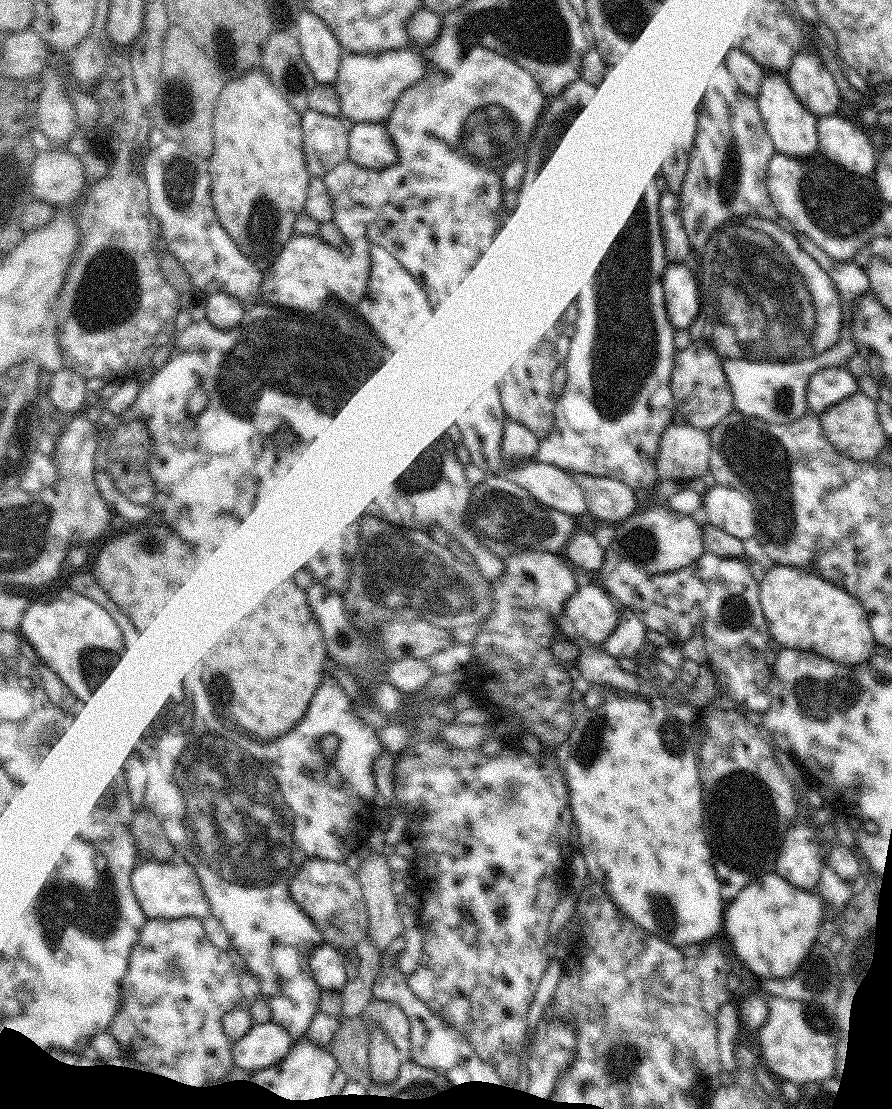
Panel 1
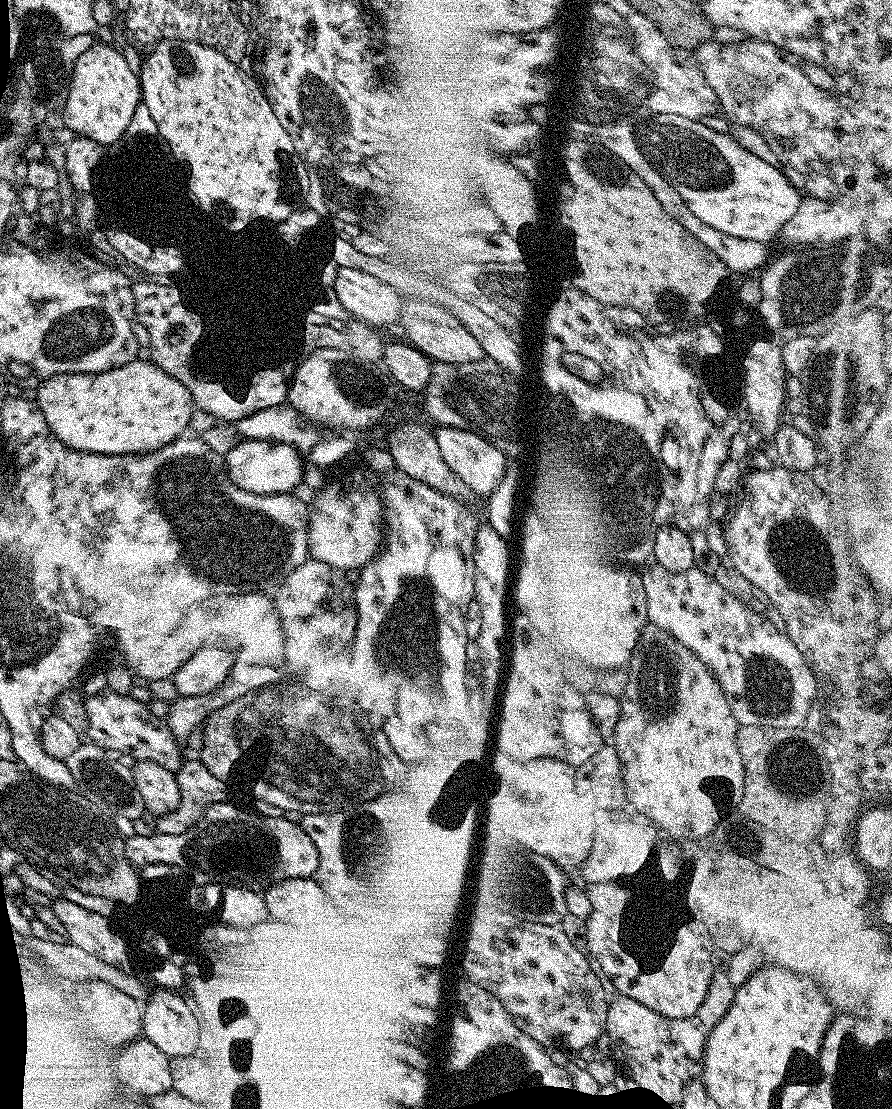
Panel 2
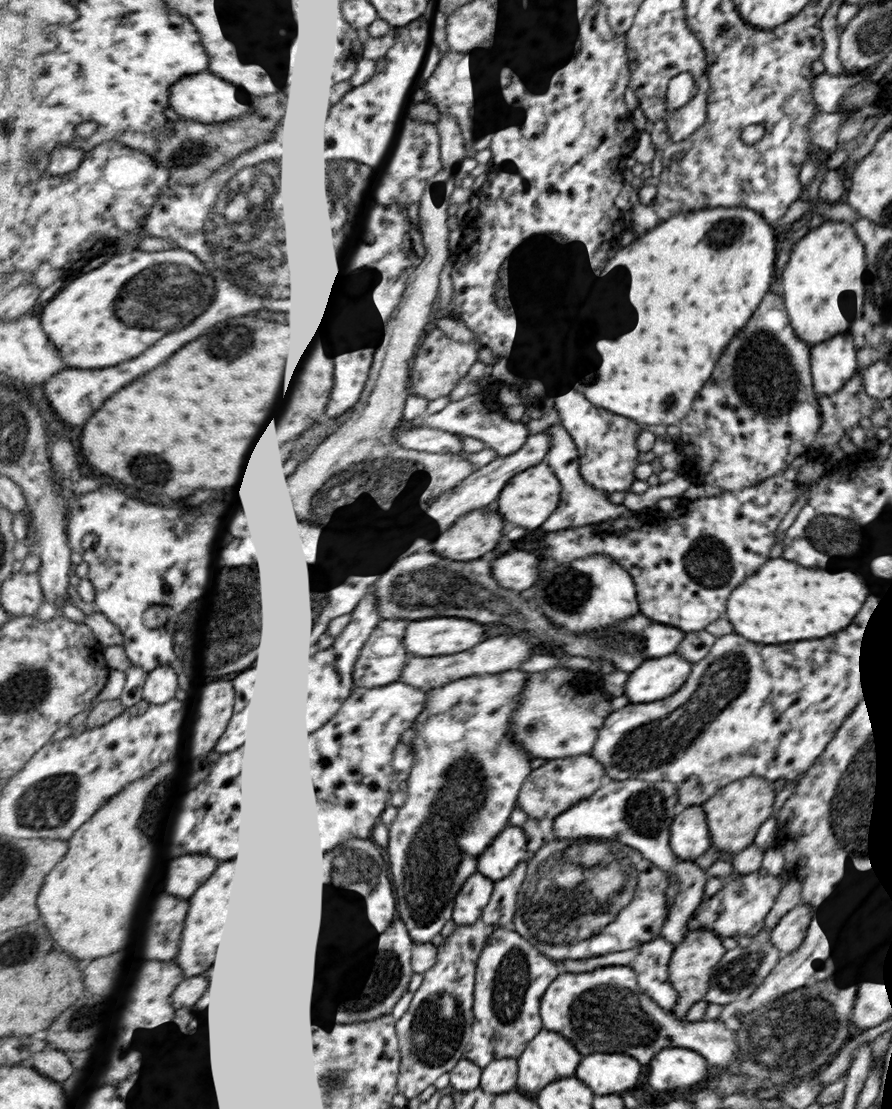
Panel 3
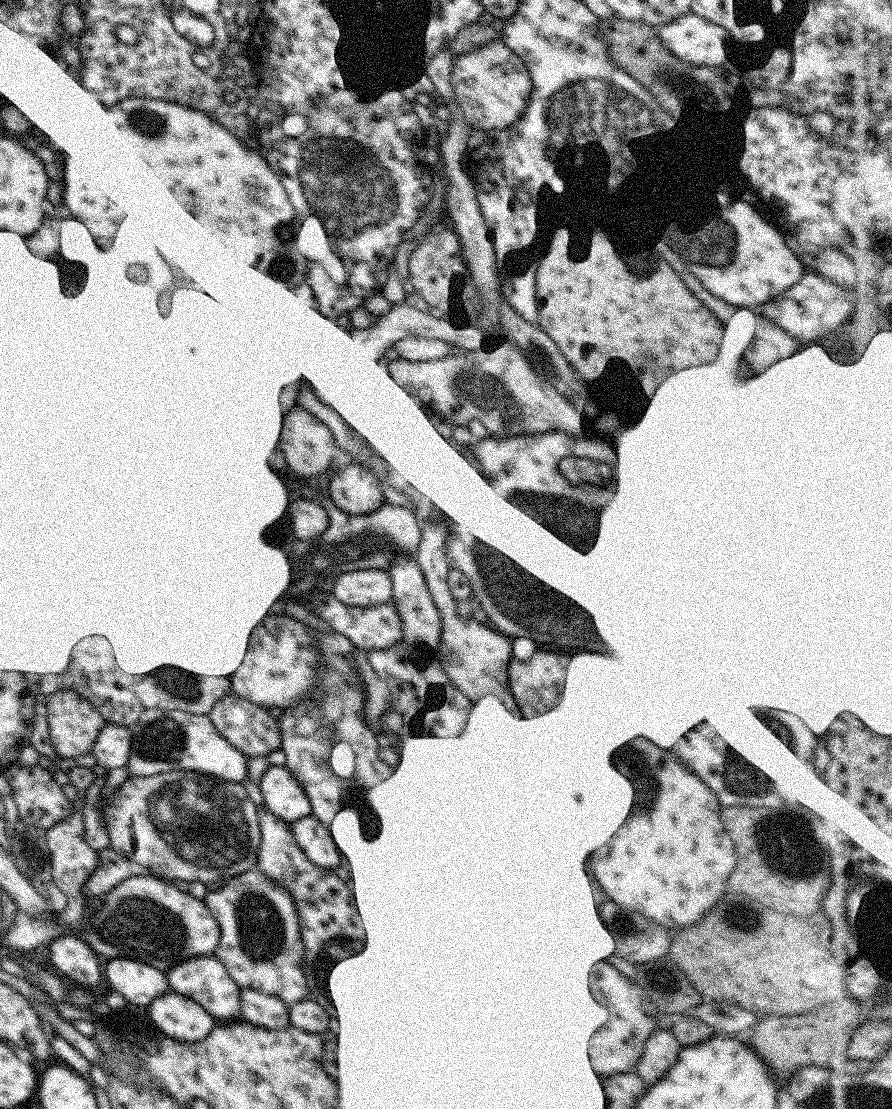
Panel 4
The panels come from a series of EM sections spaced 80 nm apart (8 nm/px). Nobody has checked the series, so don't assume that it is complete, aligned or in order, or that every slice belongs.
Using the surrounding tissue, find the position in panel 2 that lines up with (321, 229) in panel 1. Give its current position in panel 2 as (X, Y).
(592, 682)

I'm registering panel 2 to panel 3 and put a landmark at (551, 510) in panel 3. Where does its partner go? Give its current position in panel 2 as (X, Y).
(354, 306)

